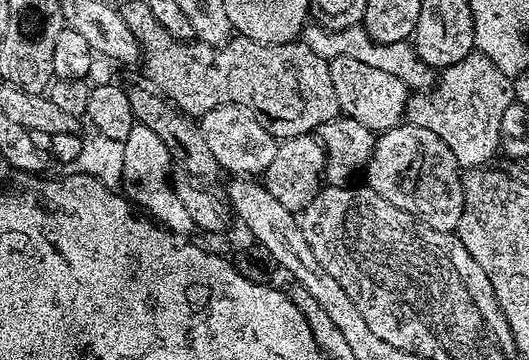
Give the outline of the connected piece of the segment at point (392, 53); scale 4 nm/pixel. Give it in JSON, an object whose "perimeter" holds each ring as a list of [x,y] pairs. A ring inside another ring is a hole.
{"perimeter":[[[309,23],[302,33],[302,43],[310,46],[310,50],[314,50],[314,54],[318,54],[329,62],[339,56],[358,58],[358,62],[362,62],[366,66],[374,66],[374,70],[394,74],[394,78],[398,78],[398,82],[402,82],[405,89],[408,90],[431,89],[438,79],[437,73],[429,64],[422,62],[422,58],[409,41],[403,40],[389,44],[374,42],[374,38],[370,38],[370,34],[366,34],[366,30],[362,26],[350,28],[328,26],[328,29],[324,29],[319,28],[316,24]]]}

